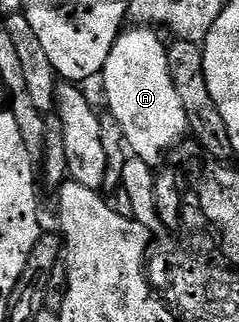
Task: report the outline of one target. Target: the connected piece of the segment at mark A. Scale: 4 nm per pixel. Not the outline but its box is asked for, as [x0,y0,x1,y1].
[101,28,188,164]

